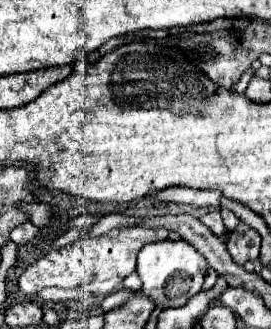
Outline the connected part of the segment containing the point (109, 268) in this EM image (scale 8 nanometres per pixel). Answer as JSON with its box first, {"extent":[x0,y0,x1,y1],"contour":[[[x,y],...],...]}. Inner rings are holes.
{"extent":[18,226,168,296],"contour":[[[140,226],[130,228],[114,228],[100,238],[80,238],[70,246],[64,246],[58,252],[48,252],[44,258],[34,262],[18,280],[20,292],[26,296],[34,296],[42,288],[76,288],[76,286],[90,286],[94,294],[110,294],[120,290],[124,278],[136,270],[136,256],[144,244],[166,240],[168,230],[146,230]]]}

